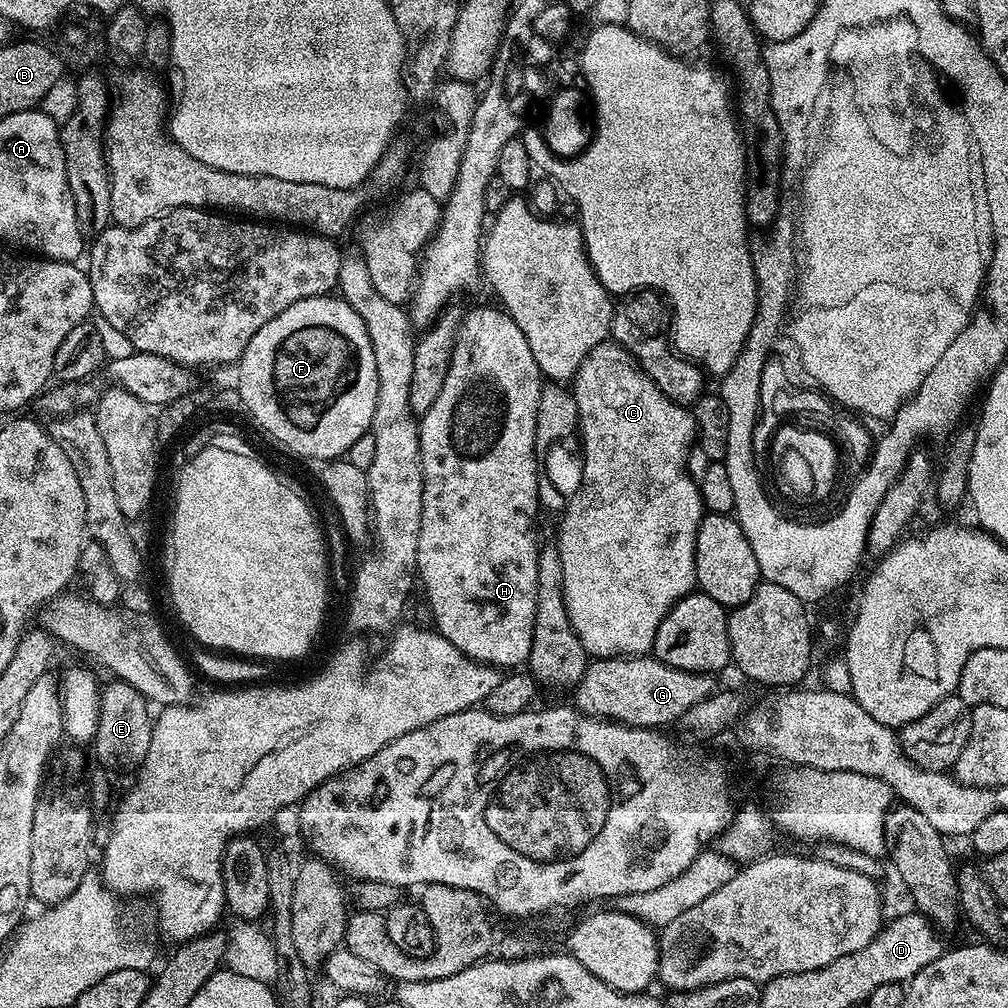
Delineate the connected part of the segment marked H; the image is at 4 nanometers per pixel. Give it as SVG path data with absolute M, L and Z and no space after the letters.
M503 307L468 308L464 320L454 342L454 350L450 358L450 370L446 370L445 382L438 393L438 398L426 412L419 417L420 426L420 465L424 475L422 490L422 526L418 530L418 558L416 571L418 580L424 583L424 596L428 599L428 608L432 611L435 631L446 638L462 654L480 664L490 664L501 670L516 670L527 661L534 634L534 610L538 598L538 554L540 548L536 544L536 512L541 511L538 498L538 482L542 472L536 469L536 419L538 418L538 398L542 387L542 377L538 362L534 362L534 354L530 354L530 342L526 342L526 334L518 330L518 322L510 318Z

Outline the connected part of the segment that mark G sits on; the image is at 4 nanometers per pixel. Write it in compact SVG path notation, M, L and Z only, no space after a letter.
M655 655L627 658L596 658L574 686L575 707L590 715L631 724L633 728L659 729L659 724L679 721L680 716L717 691L713 677L706 672L687 672L666 666Z

